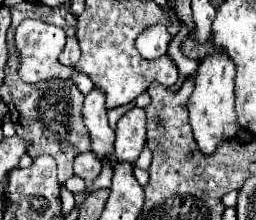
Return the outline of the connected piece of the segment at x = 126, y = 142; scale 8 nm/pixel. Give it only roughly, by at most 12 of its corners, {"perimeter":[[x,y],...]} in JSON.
{"perimeter":[[128,110],[116,128],[116,160],[134,164],[146,146],[146,114]]}

